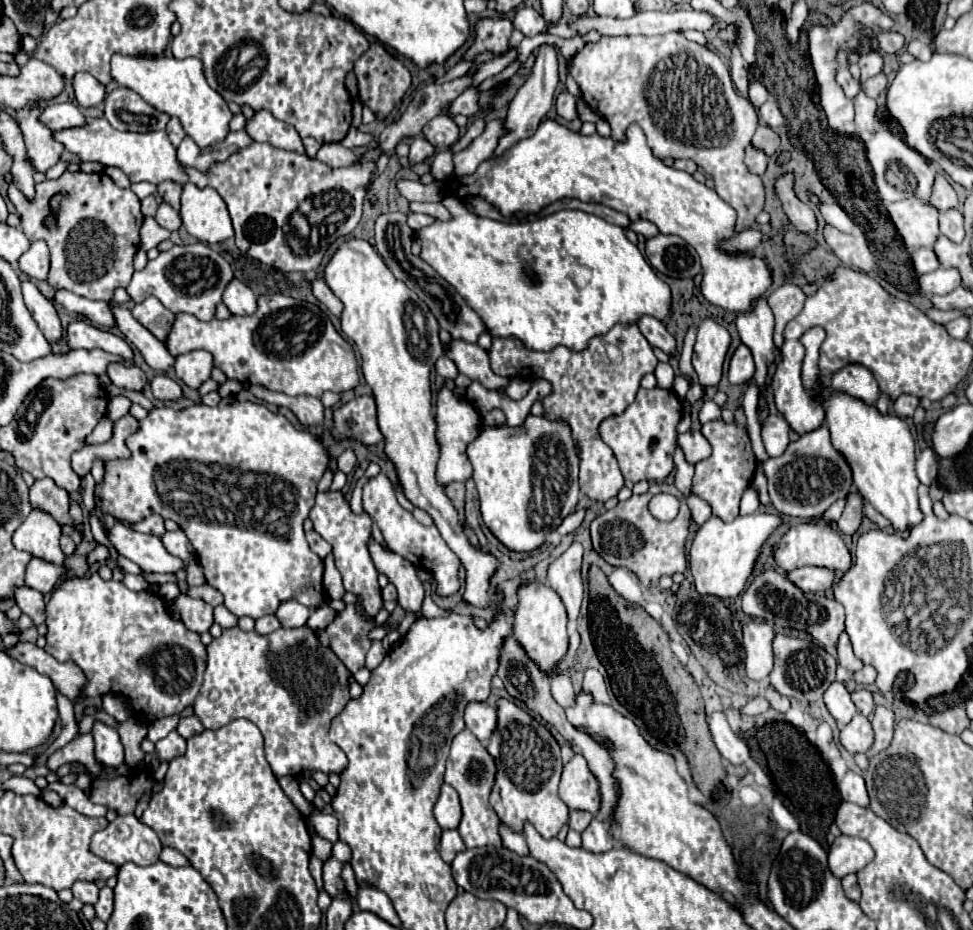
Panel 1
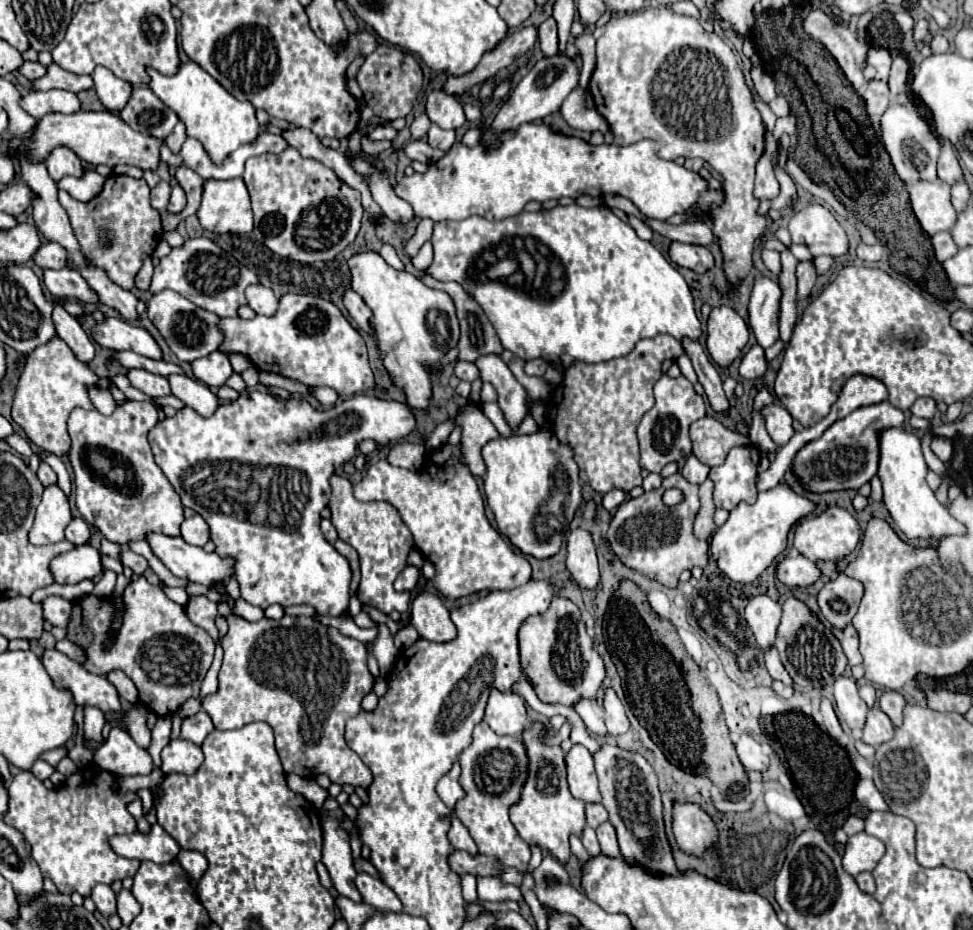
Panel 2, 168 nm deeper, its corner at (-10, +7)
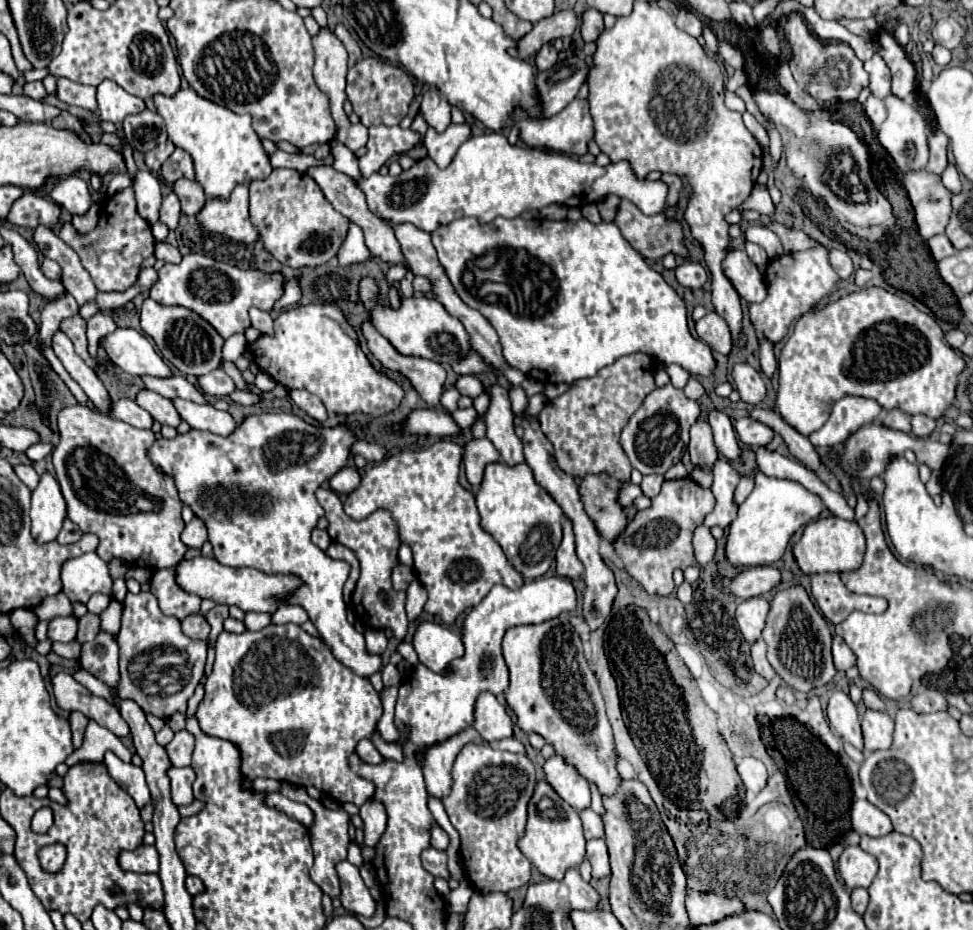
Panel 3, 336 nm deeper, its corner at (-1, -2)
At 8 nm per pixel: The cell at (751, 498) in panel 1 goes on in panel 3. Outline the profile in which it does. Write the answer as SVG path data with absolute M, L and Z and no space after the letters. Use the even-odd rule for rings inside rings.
M846 395L834 403L832 415L826 425L814 431L808 439L814 447L826 449L842 443L852 431L864 423L872 423L882 413L882 407L874 399Z

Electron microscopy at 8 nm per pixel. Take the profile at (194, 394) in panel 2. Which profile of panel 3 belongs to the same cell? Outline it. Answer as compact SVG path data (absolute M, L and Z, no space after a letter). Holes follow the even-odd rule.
M172 399L176 411L180 413L180 417L192 427L192 429L200 429L200 431L210 431L214 435L228 435L232 433L232 429L236 427L234 419L230 417L230 413L226 411L218 411L214 409L212 405L204 403L204 405L198 405L198 403L192 403L192 401L186 401L186 399Z

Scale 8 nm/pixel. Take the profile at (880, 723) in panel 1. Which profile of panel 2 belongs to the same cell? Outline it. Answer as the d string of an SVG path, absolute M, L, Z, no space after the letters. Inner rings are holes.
M885 690L881 696L879 696L879 706L881 710L891 718L891 722L895 726L901 726L901 720L903 720L903 708L905 708L905 700L899 692L895 690Z

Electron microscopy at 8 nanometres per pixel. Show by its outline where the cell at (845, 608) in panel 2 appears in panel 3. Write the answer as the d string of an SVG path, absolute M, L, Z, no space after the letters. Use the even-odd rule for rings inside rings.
M838 573L812 575L812 597L832 625L842 623L854 609L866 613L884 613L888 603L882 597L858 595L840 581Z

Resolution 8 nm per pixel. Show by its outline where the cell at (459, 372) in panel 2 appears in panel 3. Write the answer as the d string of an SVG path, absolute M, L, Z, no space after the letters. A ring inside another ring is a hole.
M462 375L462 377L458 377L456 389L458 389L462 395L468 395L468 397L472 397L472 399L478 397L480 393L484 393L484 385L482 385L480 379L474 377L474 375Z

